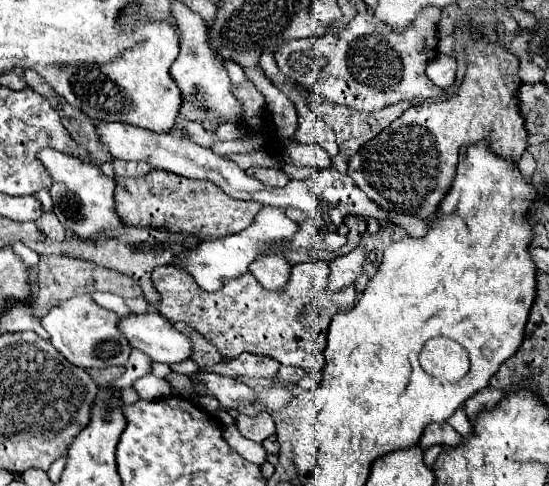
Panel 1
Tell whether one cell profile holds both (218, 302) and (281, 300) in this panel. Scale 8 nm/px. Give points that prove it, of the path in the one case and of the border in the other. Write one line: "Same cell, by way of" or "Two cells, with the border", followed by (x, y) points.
Same cell, by way of (232, 308), (241, 301), (251, 295)

